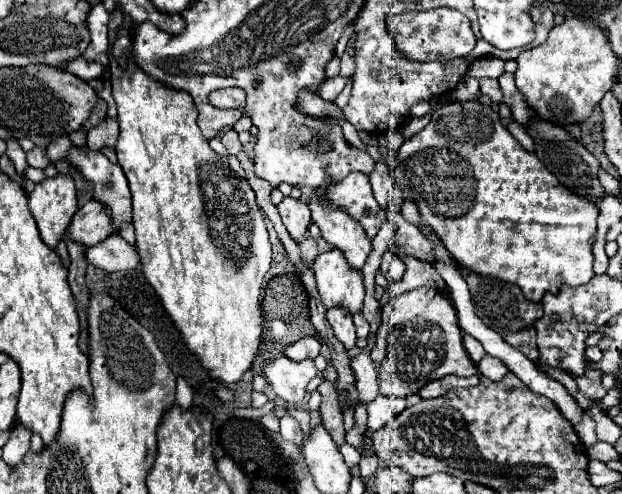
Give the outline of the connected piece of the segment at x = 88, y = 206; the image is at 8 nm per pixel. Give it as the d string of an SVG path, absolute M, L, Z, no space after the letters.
M96 200L86 202L72 218L66 238L72 242L78 242L82 246L94 246L102 240L106 240L112 234L110 216L106 214L104 206Z

